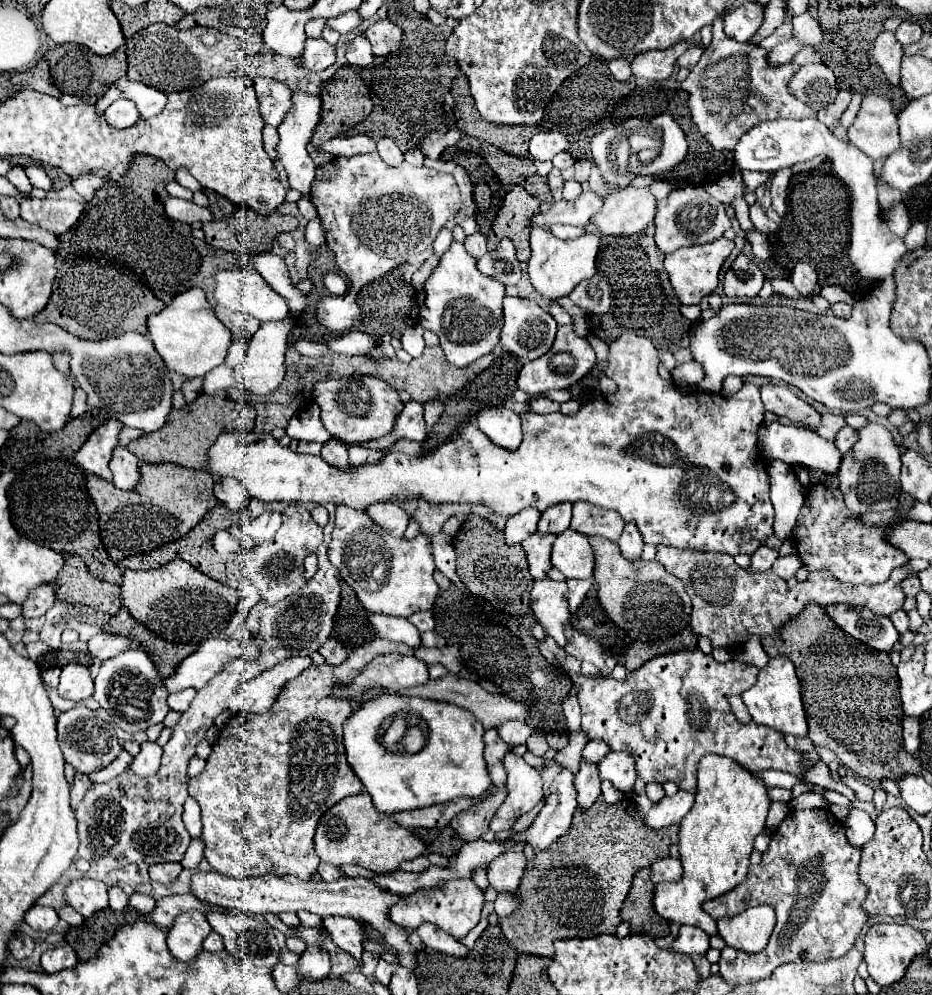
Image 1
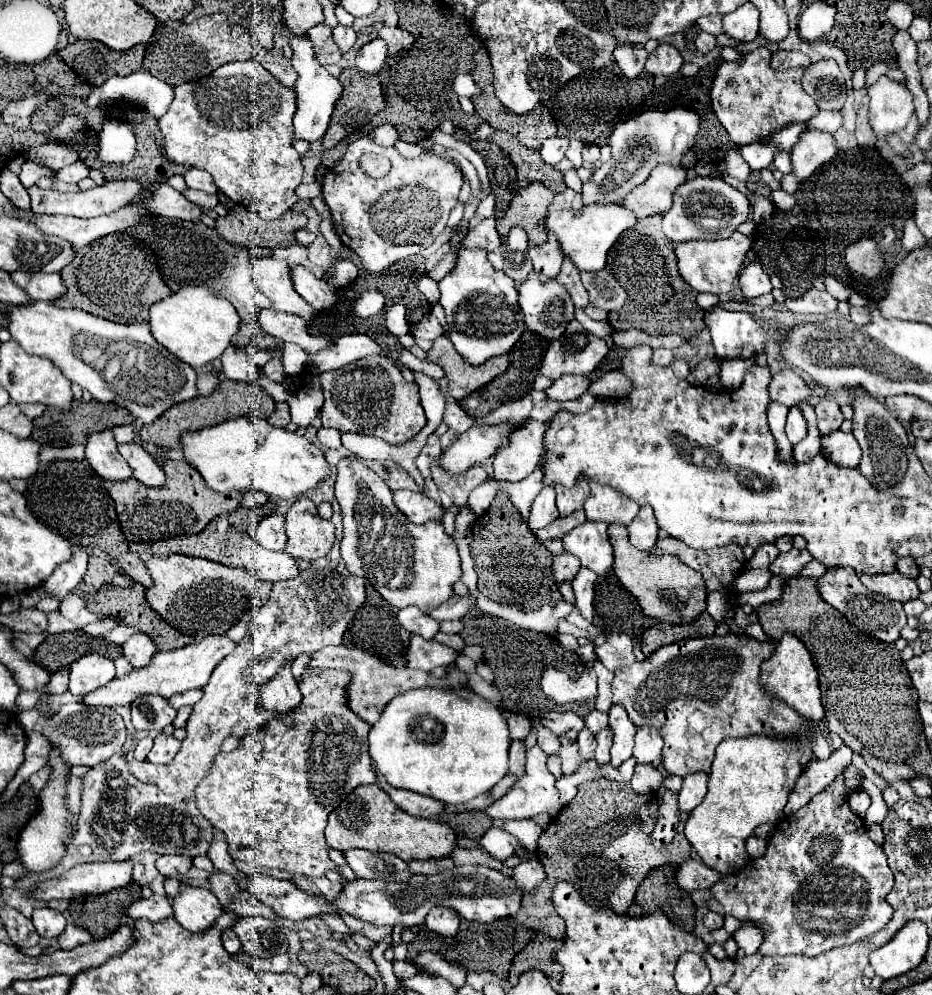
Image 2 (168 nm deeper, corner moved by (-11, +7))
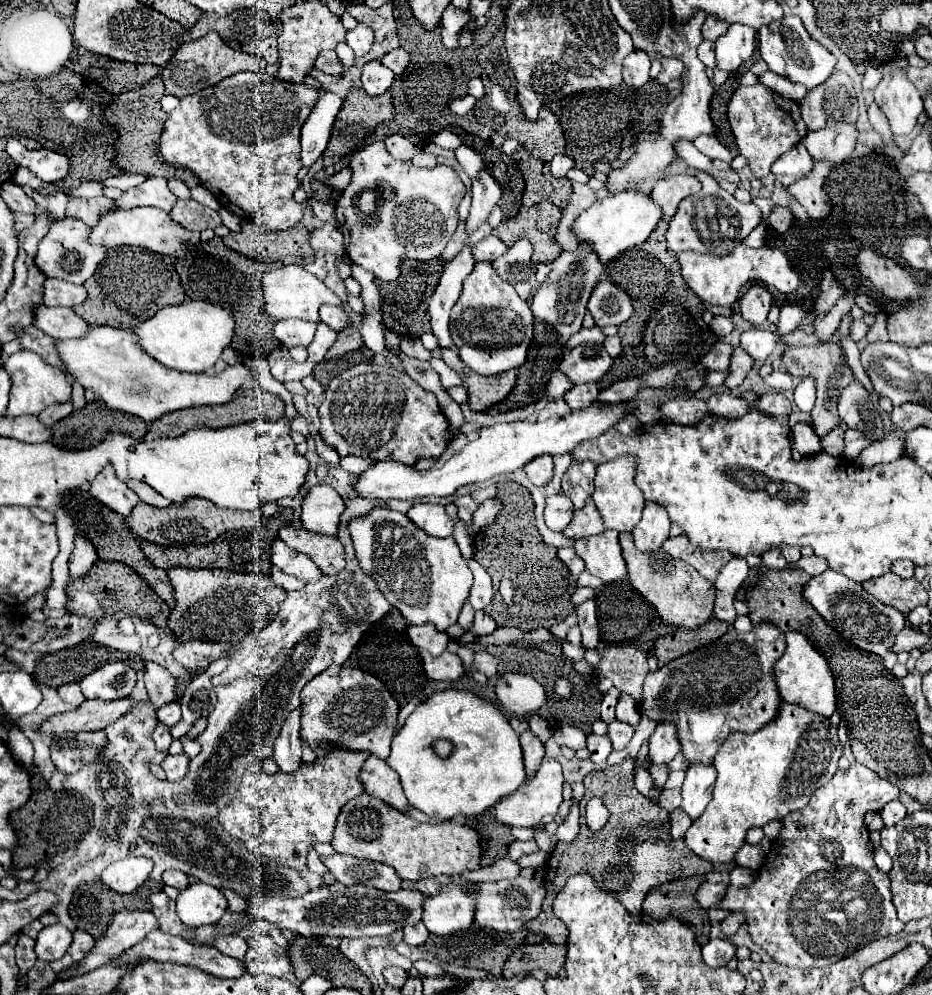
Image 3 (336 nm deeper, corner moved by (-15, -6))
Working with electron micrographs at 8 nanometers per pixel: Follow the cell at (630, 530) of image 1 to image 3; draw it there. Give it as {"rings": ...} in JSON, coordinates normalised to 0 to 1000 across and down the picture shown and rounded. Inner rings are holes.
{"rings":[[[693,506],[689,522],[678,534],[682,552],[687,552],[689,556],[706,554],[710,546],[717,542],[717,534],[719,534],[719,524],[712,512],[708,512],[708,508]]]}

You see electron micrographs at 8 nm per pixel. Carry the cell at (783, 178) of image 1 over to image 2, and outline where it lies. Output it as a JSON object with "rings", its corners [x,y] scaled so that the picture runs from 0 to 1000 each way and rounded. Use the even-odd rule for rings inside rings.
{"rings":[[[867,131],[863,133],[863,137],[858,137],[854,149],[850,149],[850,173],[863,181],[871,177],[876,169],[891,163],[897,153],[897,141],[891,133]]]}

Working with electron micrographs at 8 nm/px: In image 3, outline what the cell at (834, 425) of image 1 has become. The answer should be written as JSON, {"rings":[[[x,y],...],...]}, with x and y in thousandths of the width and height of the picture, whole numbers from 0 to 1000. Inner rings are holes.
{"rings":[[[895,429],[884,441],[882,441],[882,451],[891,455],[893,459],[903,459],[906,455],[906,433],[901,429]]]}

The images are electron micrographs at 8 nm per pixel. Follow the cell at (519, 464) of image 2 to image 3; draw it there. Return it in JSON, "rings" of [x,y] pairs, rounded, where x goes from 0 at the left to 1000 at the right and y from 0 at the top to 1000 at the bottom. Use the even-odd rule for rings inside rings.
{"rings":[[[579,457],[562,467],[562,475],[573,487],[586,487],[592,481],[592,471],[592,457]]]}

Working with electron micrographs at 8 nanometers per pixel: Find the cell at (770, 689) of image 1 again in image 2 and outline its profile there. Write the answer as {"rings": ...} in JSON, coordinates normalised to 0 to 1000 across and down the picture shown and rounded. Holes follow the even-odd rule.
{"rings":[[[843,635],[835,645],[830,657],[820,663],[818,667],[818,679],[815,679],[818,691],[837,704],[841,704],[848,712],[852,712],[856,718],[871,726],[880,726],[884,722],[884,710],[882,710],[882,695],[880,695],[880,685],[878,685],[878,675],[871,665],[869,655],[863,651],[863,645],[858,645],[856,639],[850,639]]]}

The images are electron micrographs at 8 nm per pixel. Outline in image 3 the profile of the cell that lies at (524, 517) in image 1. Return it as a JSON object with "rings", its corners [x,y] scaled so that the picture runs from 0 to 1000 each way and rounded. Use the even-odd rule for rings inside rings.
{"rings":[[[592,497],[586,502],[586,512],[584,512],[584,524],[586,524],[586,530],[592,532],[592,534],[603,534],[612,522],[616,518],[616,512],[614,512],[614,506],[603,497]]]}

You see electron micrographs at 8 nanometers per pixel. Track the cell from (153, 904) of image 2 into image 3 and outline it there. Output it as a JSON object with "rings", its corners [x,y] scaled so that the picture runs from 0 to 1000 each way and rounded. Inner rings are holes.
{"rings":[[[127,916],[120,922],[120,928],[114,936],[114,940],[103,946],[103,952],[90,966],[86,966],[84,976],[77,976],[73,982],[88,980],[92,976],[99,976],[112,968],[116,968],[120,962],[129,960],[131,956],[139,954],[142,950],[150,948],[159,938],[170,936],[172,928],[163,916]]]}

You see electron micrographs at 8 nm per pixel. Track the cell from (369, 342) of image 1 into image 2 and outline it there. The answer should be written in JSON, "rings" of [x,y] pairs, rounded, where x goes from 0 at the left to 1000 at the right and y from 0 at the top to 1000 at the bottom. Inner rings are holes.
{"rings":[[[281,312],[279,324],[281,324],[283,334],[288,334],[290,338],[294,338],[298,342],[322,346],[328,352],[328,356],[339,356],[352,346],[350,340],[333,338],[330,336],[330,324],[324,318],[318,318],[318,316]]]}

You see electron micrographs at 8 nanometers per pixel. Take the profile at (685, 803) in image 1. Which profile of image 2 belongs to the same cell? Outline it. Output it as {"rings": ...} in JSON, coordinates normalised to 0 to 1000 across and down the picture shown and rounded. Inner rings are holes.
{"rings":[[[745,776],[745,778],[734,780],[732,794],[727,796],[732,816],[742,816],[755,804],[758,788],[760,788],[760,778],[758,776]]]}

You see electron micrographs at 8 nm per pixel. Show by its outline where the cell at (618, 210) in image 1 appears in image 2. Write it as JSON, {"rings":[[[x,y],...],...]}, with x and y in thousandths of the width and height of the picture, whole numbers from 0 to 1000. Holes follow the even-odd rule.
{"rings":[[[704,167],[691,185],[672,195],[670,207],[687,221],[700,215],[710,215],[721,207],[723,191],[736,181],[736,169],[732,167]]]}

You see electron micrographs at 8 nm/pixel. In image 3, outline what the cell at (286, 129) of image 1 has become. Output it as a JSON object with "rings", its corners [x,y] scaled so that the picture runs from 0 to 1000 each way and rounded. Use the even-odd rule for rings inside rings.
{"rings":[[[341,87],[343,97],[335,110],[335,114],[330,116],[328,124],[324,126],[324,166],[333,168],[341,158],[345,158],[345,154],[352,148],[354,142],[354,132],[356,132],[356,124],[363,116],[363,112],[367,110],[369,99],[348,87]]]}

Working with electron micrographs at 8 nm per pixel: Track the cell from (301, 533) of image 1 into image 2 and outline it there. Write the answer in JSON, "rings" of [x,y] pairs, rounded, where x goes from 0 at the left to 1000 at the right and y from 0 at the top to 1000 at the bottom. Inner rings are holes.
{"rings":[[[318,503],[307,515],[309,557],[343,557],[350,559],[352,549],[358,547],[358,527],[341,519],[335,503]]]}

